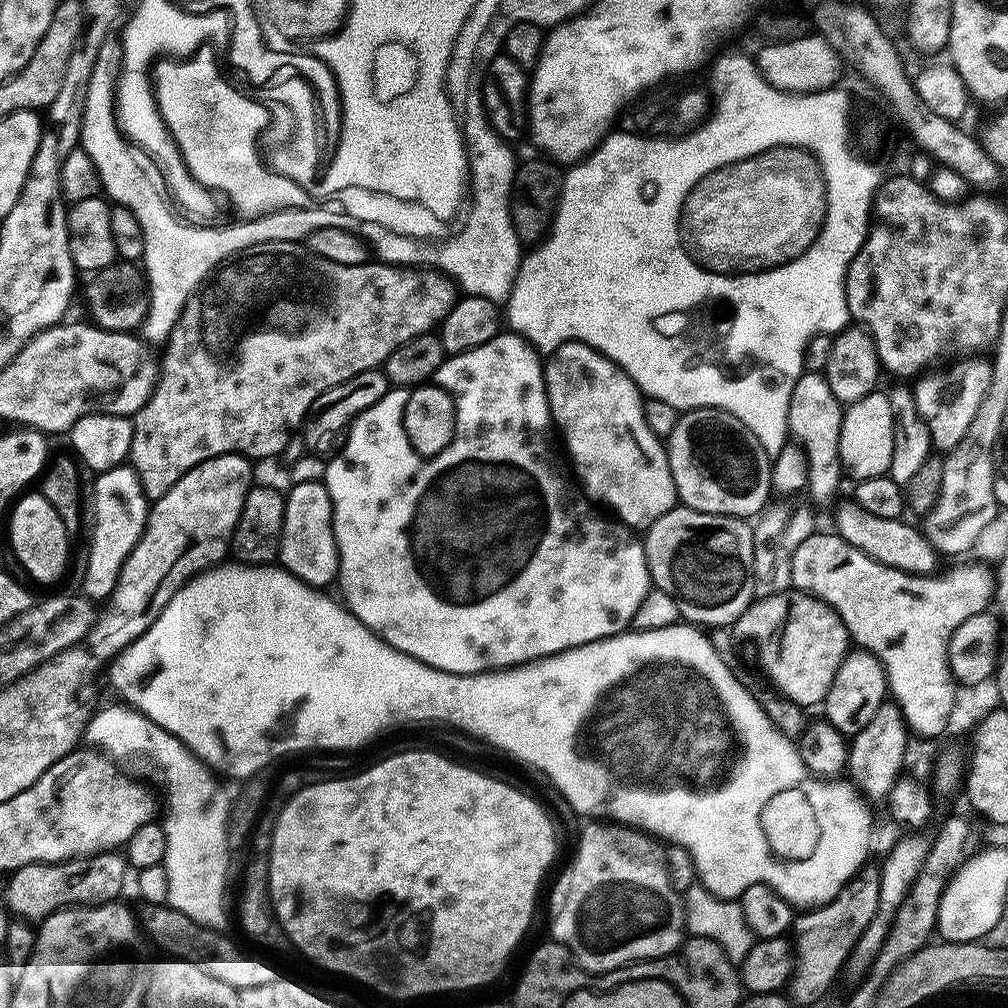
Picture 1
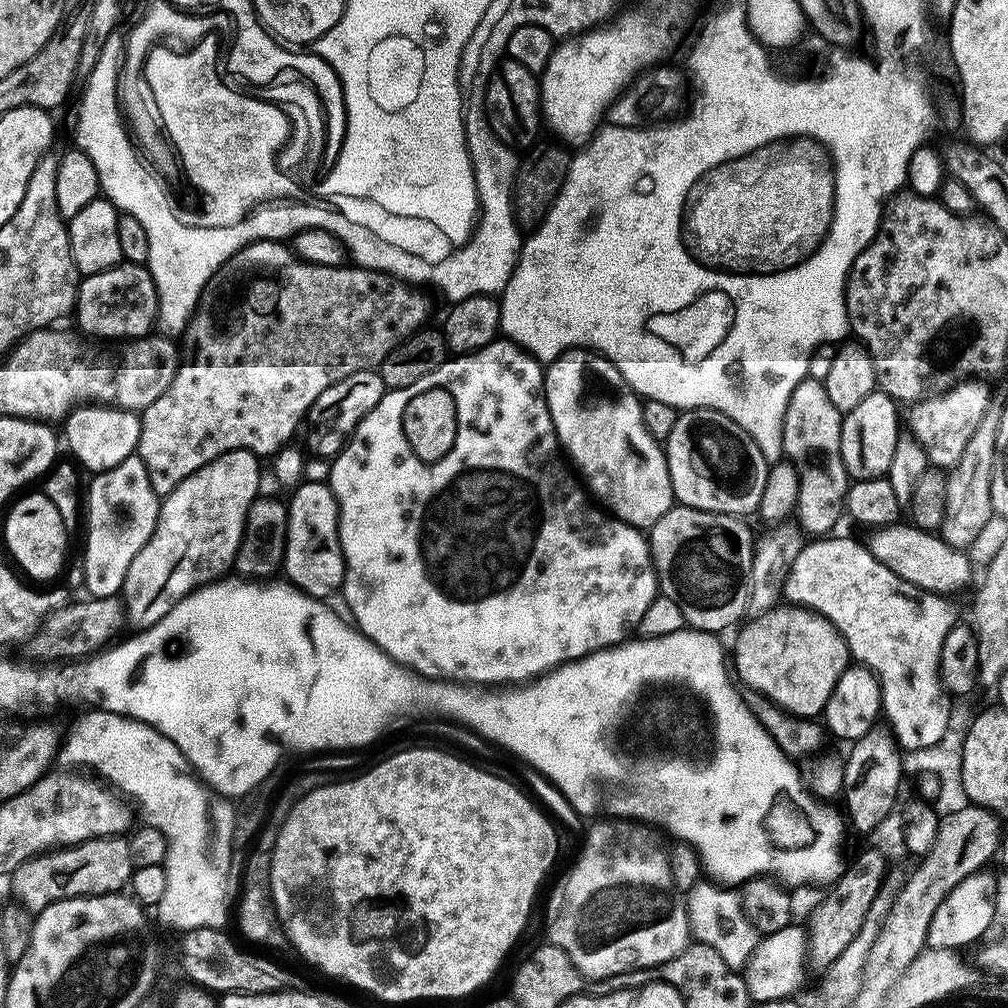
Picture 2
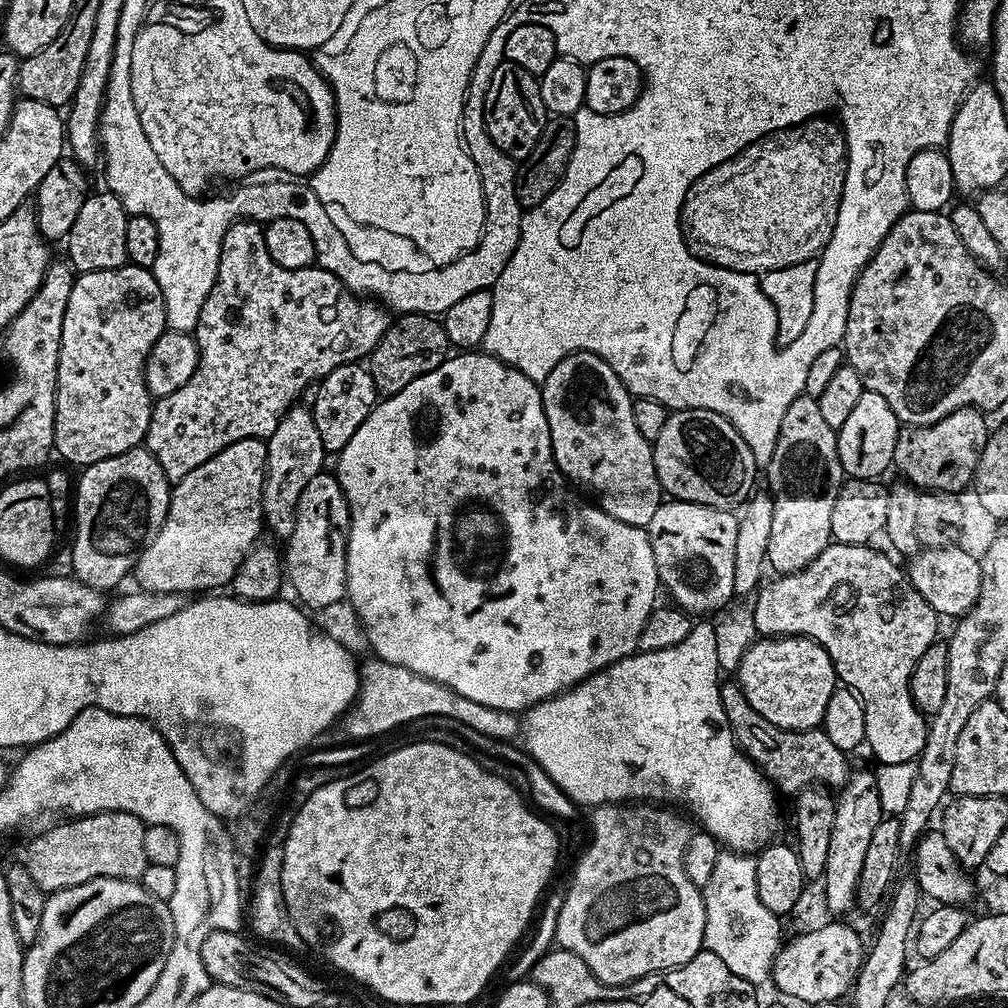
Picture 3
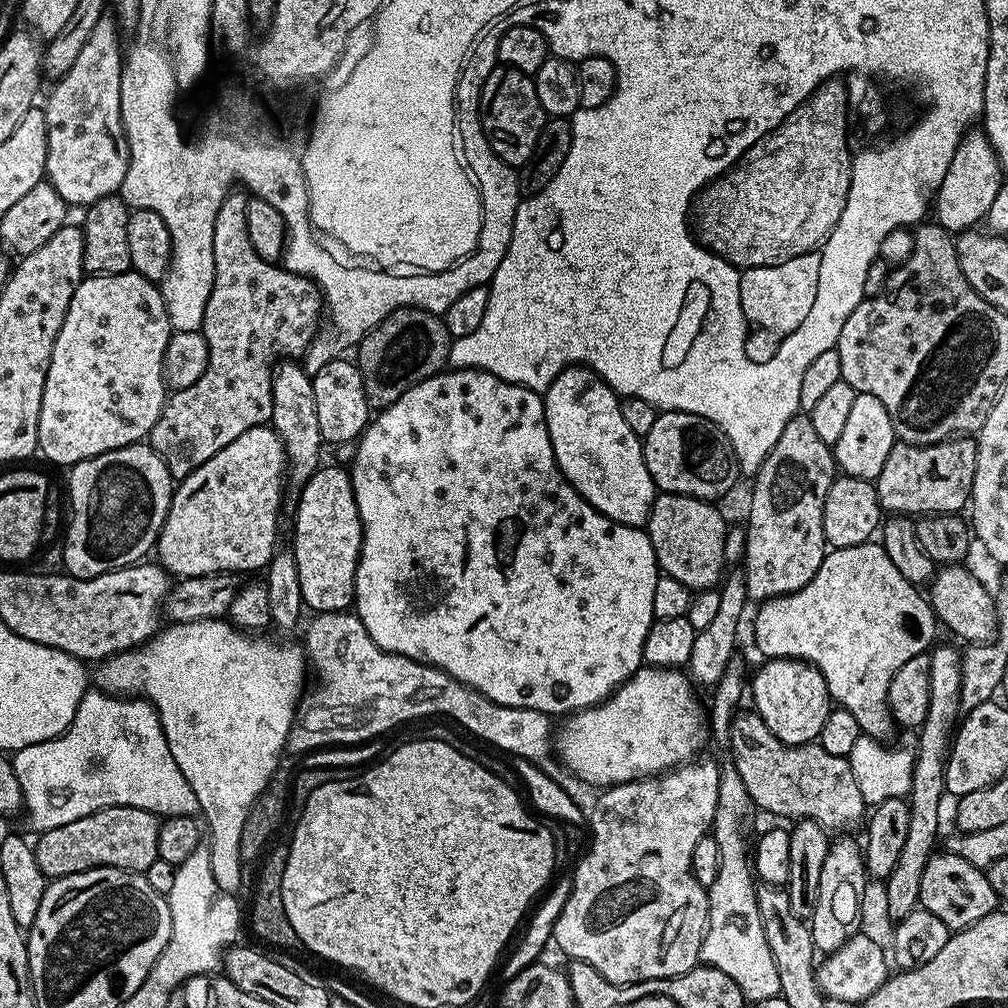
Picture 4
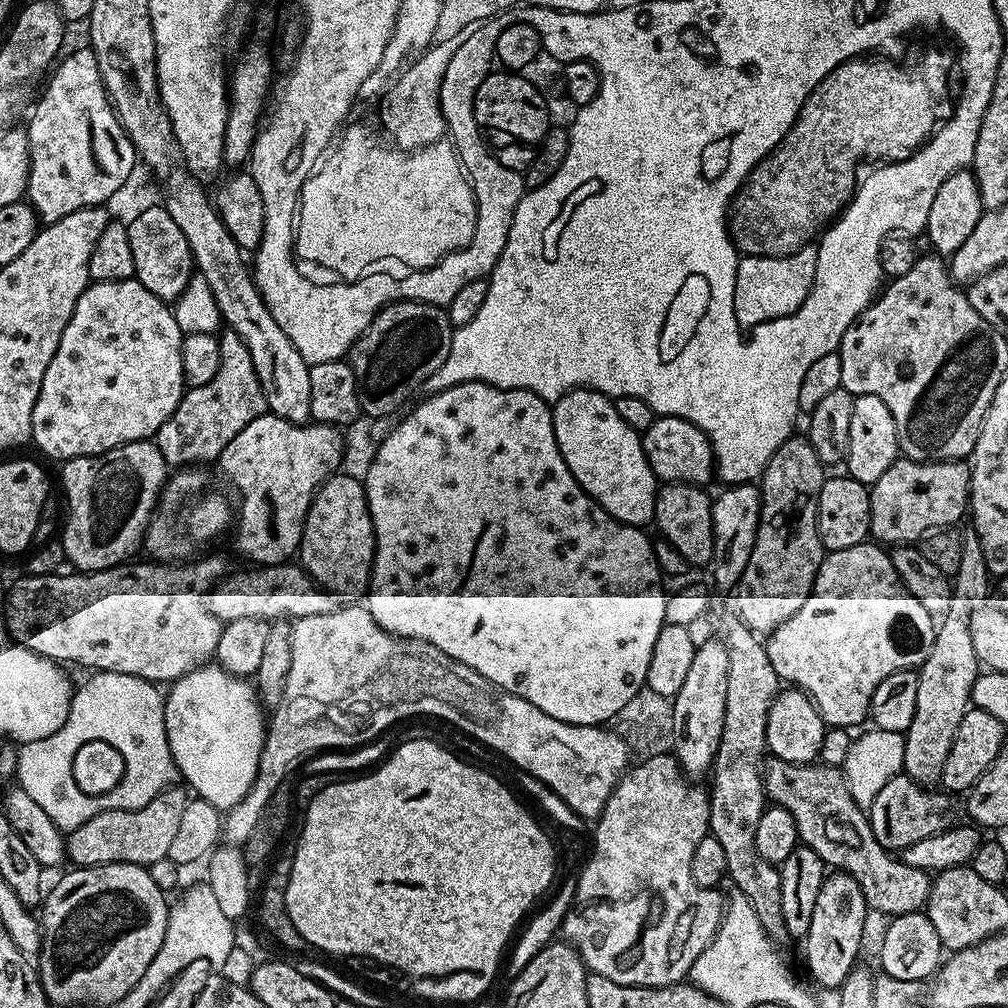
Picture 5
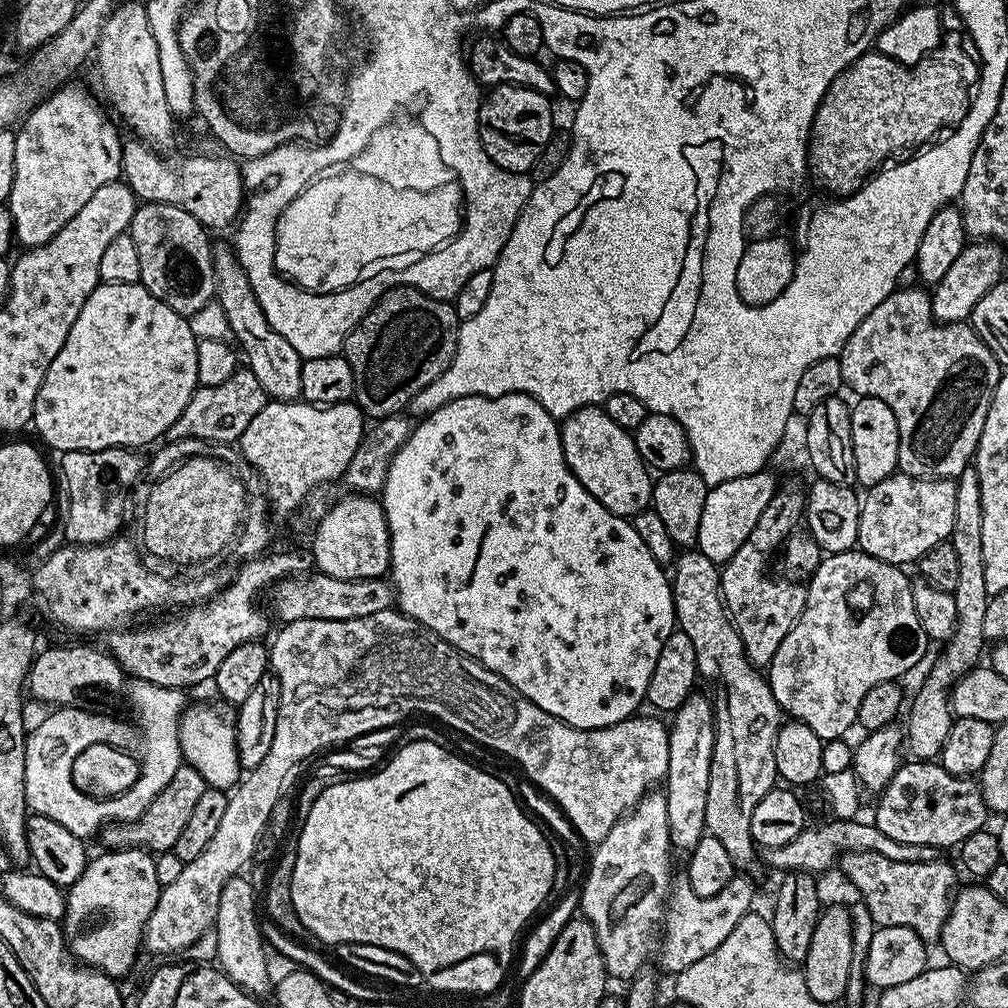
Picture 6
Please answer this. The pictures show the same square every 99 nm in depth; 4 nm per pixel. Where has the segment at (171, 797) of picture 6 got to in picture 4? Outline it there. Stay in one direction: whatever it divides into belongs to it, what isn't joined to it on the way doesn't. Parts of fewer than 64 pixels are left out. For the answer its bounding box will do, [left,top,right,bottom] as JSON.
[34,806,162,880]

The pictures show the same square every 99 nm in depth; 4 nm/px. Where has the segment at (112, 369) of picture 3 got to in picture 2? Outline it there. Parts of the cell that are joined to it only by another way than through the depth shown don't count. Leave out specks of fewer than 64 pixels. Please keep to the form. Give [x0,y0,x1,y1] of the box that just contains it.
[63,262,158,473]

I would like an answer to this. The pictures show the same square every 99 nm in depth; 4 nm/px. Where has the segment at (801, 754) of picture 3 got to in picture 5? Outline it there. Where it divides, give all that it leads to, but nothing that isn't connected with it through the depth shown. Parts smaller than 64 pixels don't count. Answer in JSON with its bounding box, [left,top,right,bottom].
[762,758,932,917]

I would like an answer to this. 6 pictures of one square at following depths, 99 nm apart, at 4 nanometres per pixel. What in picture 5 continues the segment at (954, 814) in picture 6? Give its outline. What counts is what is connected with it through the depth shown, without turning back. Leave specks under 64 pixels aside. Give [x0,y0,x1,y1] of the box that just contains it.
[867,774,949,850]

